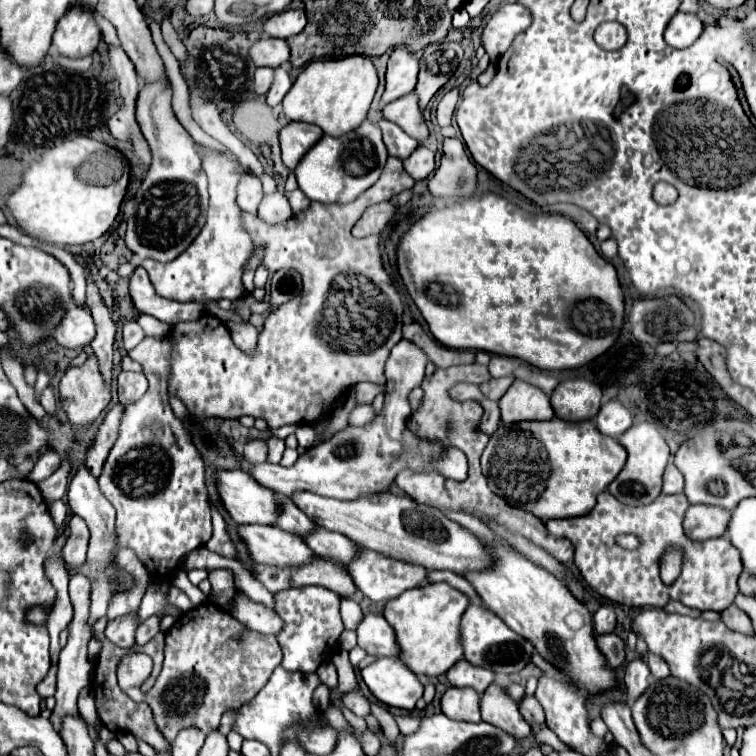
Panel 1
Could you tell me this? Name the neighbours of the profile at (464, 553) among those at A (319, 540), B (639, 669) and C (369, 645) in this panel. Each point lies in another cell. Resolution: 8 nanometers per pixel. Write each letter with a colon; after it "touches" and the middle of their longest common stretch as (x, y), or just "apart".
A: touches (338, 533)
B: apart
C: apart

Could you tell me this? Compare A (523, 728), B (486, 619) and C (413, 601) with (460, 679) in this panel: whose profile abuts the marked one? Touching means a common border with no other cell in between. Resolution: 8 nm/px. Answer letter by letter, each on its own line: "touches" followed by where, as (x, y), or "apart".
A: touches (489, 687)
B: touches (481, 666)
C: touches (453, 665)

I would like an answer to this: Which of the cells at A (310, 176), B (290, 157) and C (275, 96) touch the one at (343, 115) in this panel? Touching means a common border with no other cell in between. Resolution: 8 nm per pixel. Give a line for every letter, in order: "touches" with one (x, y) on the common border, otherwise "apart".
A: touches (345, 132)
B: touches (309, 123)
C: touches (286, 93)

